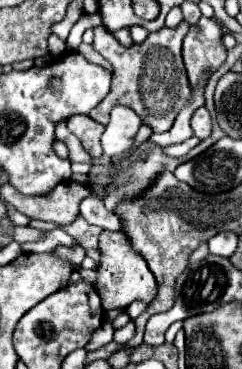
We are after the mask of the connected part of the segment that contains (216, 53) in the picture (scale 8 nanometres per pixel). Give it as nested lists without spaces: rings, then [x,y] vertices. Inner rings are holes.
[[[200,18],[190,26],[182,45],[182,57],[190,82],[196,82],[204,70],[216,70],[226,60],[222,28],[212,18]]]

